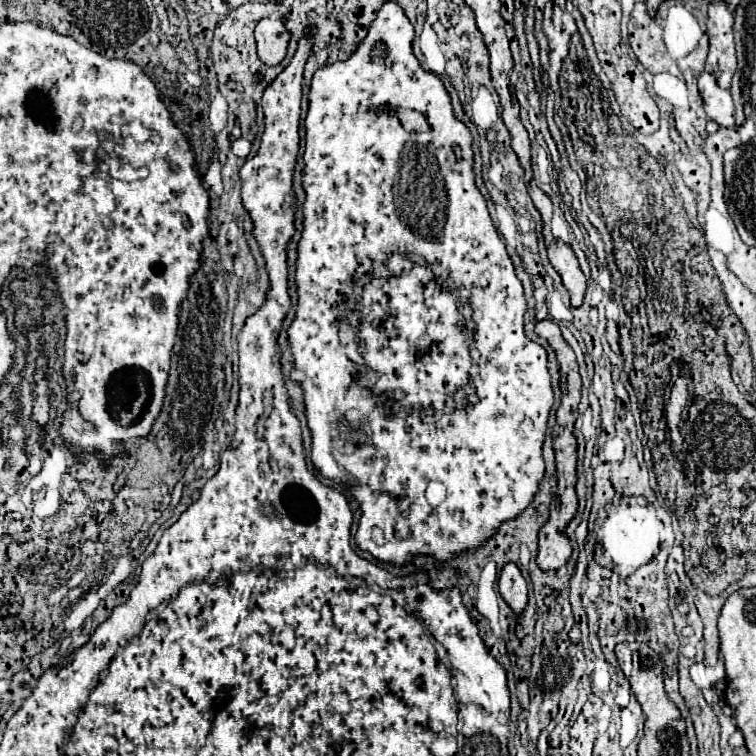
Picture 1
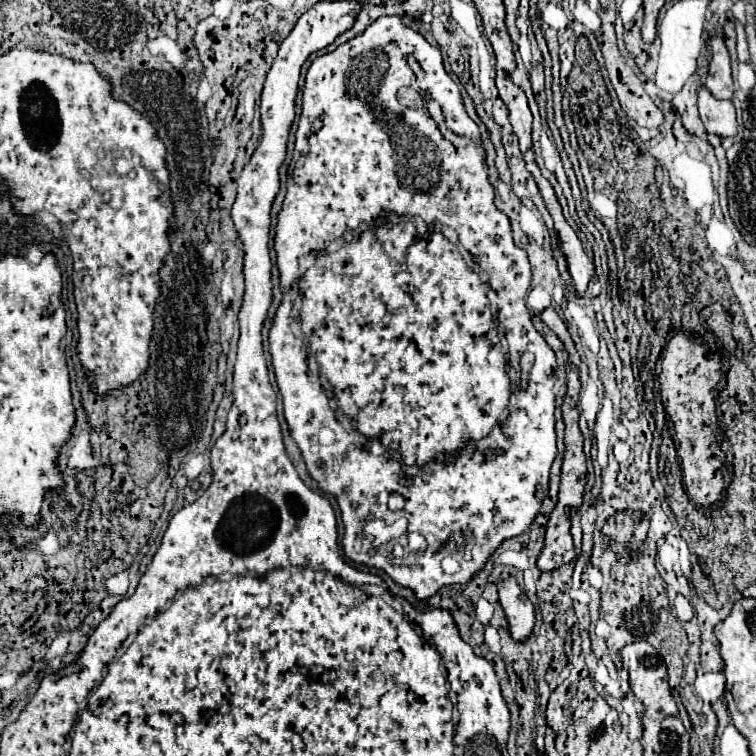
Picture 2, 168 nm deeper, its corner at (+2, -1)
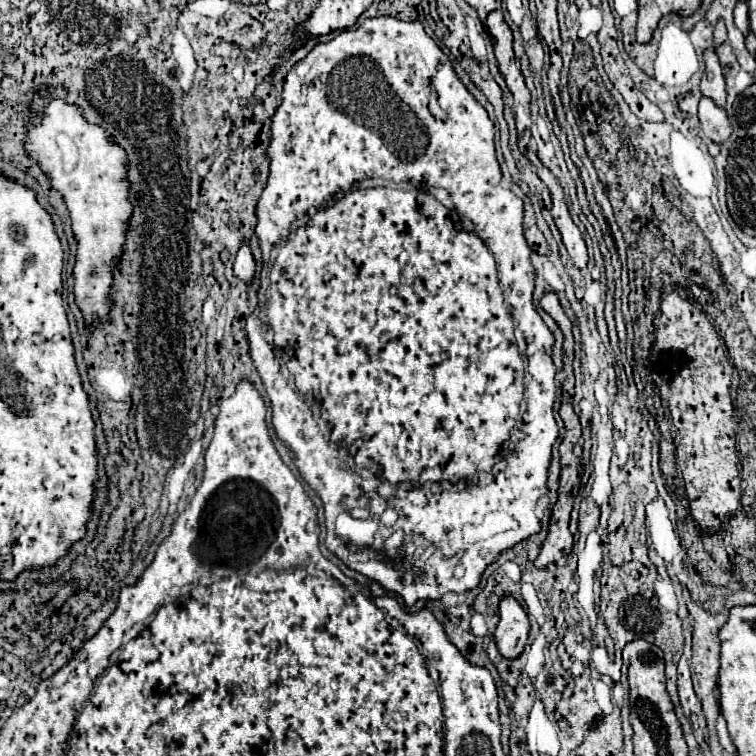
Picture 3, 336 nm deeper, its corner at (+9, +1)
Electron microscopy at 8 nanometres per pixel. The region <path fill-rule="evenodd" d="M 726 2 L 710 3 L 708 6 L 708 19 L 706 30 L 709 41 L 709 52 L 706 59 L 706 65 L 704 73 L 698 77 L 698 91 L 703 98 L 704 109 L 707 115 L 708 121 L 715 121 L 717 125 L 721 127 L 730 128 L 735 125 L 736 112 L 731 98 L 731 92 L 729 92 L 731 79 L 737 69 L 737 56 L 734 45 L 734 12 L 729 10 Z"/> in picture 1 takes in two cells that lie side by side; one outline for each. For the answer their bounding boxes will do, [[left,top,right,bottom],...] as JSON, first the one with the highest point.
[[704,1,738,90],[698,73,736,127]]

